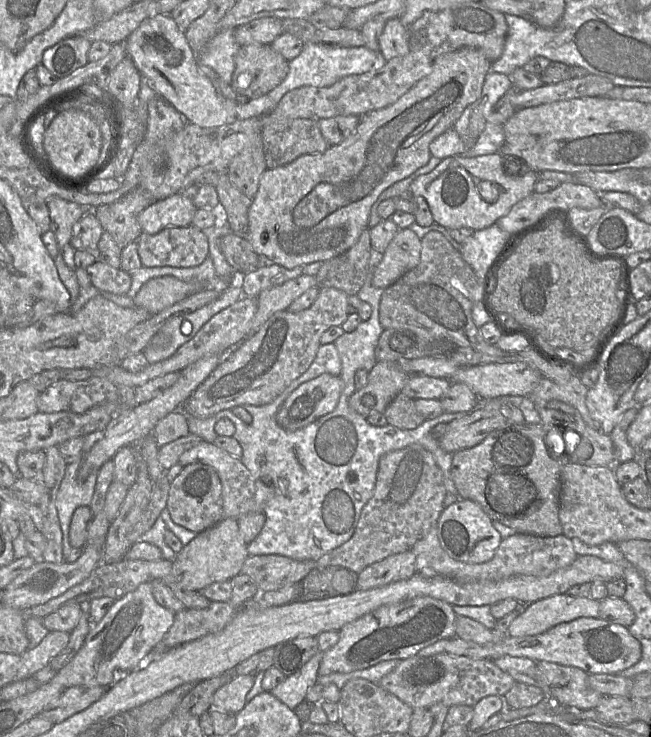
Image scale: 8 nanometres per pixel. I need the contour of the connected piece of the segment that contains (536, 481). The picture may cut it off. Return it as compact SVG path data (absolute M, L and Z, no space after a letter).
M541 421L538 424L507 423L505 427L491 432L478 445L455 452L451 463L451 478L458 496L477 503L492 521L498 521L517 533L555 537L563 534L559 520L561 469L562 463L548 450Z

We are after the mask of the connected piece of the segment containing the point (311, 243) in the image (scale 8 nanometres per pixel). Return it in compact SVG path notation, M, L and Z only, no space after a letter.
M464 47L434 59L430 72L393 104L363 115L356 129L342 142L318 154L302 155L291 163L266 169L248 210L245 238L266 262L292 269L313 262L326 262L348 250L368 227L372 205L392 184L413 175L430 158L430 143L454 127L464 109L482 93L492 62L482 51Z

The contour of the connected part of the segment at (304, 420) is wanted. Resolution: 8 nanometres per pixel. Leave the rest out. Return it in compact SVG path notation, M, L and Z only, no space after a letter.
M328 373L299 385L285 399L276 414L277 424L286 431L301 429L332 412L339 401L342 382Z

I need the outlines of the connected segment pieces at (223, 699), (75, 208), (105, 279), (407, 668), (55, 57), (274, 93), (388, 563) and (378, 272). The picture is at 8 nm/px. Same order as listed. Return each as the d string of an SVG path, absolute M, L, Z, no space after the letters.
M233 675L228 683L214 693L210 709L237 714L244 707L246 695L254 681L254 675Z
M53 197L46 203L50 215L50 230L55 234L58 246L70 243L73 225L83 216L85 208L79 204L59 197Z
M98 260L85 270L91 280L91 284L96 289L117 295L127 295L131 286L131 276L128 272L113 268Z
M444 651L428 657L417 654L400 660L391 672L381 678L378 685L415 710L429 708L435 703L442 703L448 707L474 707L484 697L505 696L515 682L515 678L501 670L493 660L472 659Z
M67 37L43 52L41 64L56 78L63 78L88 63L90 46L84 37Z
M312 42L306 43L304 44L304 47L302 51L300 52L300 54L289 62L289 71L285 79L267 94L268 97L273 101L275 105L275 107L270 112L272 112L276 108L278 103L283 98L283 96L287 92L293 89L299 88L301 86L306 86L306 85L314 86L314 87L331 86L346 76L363 74L371 70L376 70L383 67L385 63L386 63L386 60L384 59L380 51L373 51L368 49L365 46L335 47L335 46L320 44L320 43L312 43Z
M411 550L390 555L360 571L356 589L370 590L408 579L416 573L415 562L416 557Z
M410 228L399 229L373 273L373 285L385 289L394 284L419 264L421 248L421 239Z

